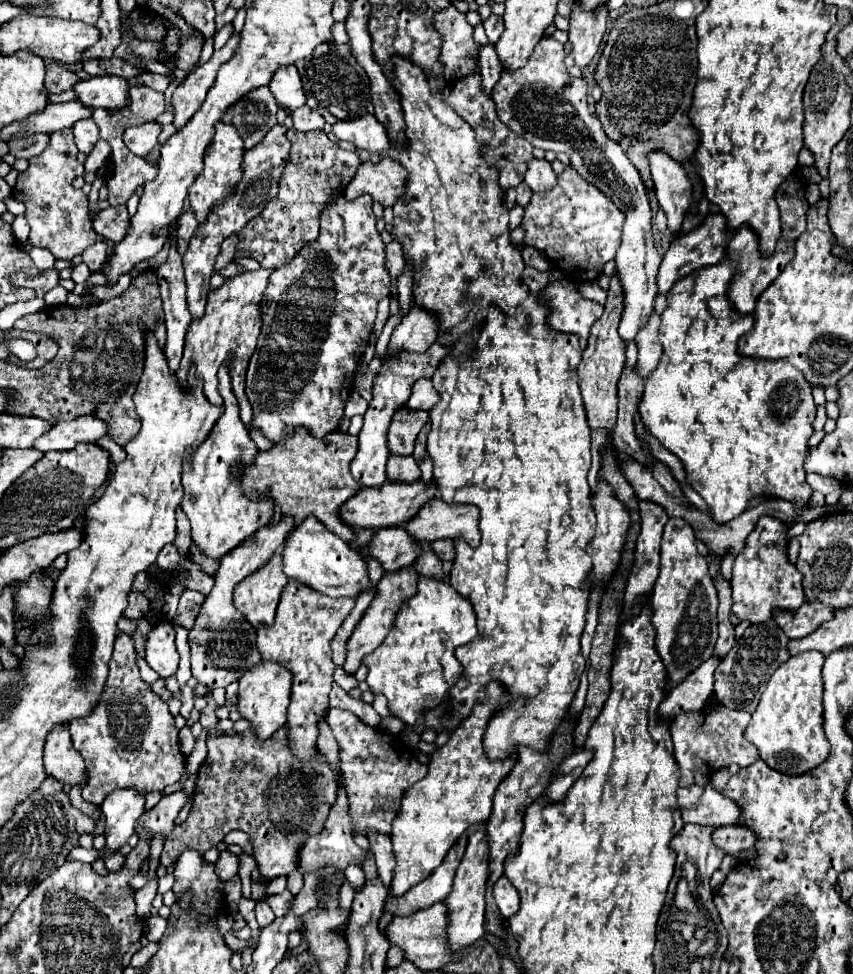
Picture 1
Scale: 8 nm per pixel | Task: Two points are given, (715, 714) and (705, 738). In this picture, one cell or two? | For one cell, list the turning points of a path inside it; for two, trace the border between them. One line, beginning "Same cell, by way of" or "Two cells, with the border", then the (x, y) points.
Same cell, by way of (713, 727)

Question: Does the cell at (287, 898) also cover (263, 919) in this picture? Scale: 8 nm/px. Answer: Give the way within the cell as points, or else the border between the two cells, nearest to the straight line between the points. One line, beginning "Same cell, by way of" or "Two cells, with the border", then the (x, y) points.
Two cells, with the border (263, 901), (266, 901), (270, 905), (270, 908), (272, 908), (272, 910), (274, 911), (275, 917)

